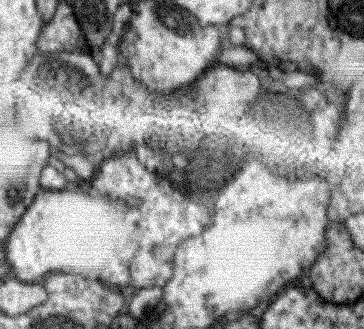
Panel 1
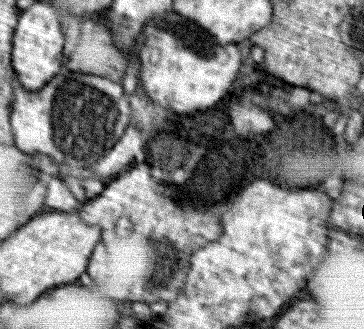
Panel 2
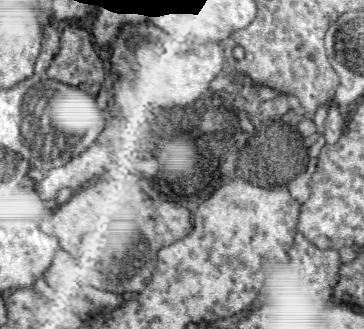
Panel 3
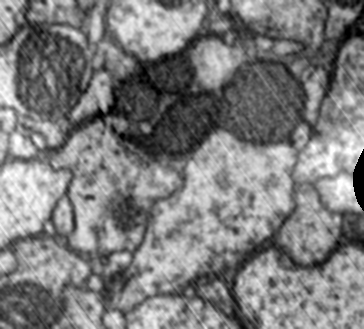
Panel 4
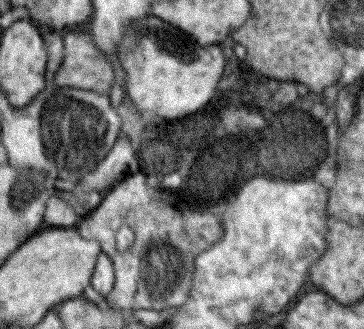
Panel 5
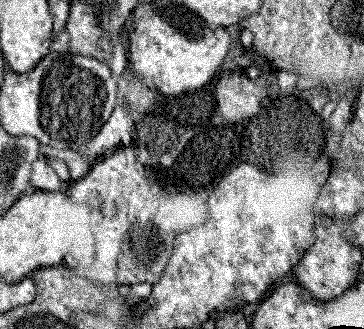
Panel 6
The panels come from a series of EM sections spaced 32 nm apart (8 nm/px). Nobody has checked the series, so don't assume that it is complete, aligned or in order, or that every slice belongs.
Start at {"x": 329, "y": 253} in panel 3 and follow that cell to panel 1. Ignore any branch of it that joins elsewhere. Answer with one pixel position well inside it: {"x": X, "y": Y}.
{"x": 341, "y": 276}

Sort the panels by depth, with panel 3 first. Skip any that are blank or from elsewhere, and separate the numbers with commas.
3, 5, 2, 6, 4, 1

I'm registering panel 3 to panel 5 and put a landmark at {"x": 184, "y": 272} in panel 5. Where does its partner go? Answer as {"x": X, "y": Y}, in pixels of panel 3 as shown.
{"x": 144, "y": 260}

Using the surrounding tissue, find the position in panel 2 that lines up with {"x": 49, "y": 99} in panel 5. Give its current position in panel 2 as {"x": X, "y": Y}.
{"x": 62, "y": 83}

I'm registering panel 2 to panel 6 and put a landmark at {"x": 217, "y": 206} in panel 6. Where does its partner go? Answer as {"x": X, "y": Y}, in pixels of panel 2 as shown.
{"x": 231, "y": 222}

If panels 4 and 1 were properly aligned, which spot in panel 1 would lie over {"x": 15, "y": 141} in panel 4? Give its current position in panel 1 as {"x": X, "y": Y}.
{"x": 48, "y": 173}

